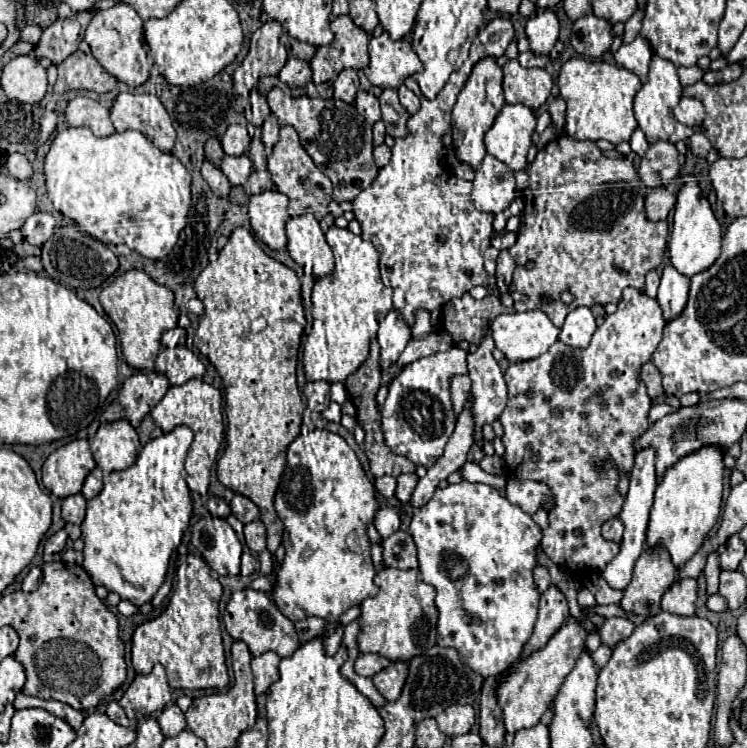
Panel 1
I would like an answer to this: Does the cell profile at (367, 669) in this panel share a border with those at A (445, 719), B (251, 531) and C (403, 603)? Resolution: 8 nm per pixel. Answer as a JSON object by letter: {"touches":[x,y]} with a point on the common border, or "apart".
{"A":"apart","B":"apart","C":{"touches":[379,654]}}

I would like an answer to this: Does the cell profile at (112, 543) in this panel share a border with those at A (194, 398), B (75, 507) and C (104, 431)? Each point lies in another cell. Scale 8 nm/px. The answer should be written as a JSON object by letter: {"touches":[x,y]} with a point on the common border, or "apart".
{"A":{"touches":[186,452]},"B":{"touches":[85,512]},"C":{"touches":[128,466]}}

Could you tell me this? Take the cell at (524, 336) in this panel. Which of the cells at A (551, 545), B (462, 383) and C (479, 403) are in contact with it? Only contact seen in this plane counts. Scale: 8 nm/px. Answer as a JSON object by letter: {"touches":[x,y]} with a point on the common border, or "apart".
{"A":{"touches":[537,357]},"B":"apart","C":{"touches":[492,338]}}

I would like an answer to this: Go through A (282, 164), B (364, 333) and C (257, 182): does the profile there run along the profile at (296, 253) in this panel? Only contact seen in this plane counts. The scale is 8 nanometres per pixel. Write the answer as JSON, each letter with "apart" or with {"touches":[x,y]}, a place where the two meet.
{"A":{"touches":[306,212]},"B":{"touches":[332,255]},"C":"apart"}

